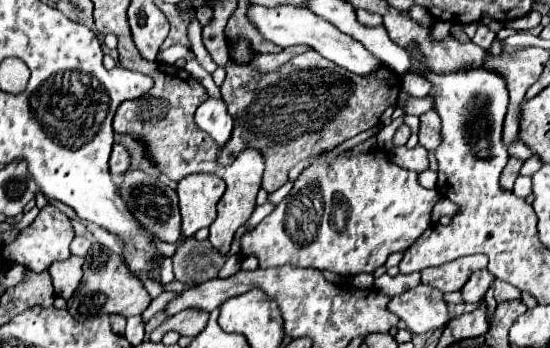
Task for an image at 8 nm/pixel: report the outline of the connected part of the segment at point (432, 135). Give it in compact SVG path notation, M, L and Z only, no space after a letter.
M427 111L421 119L421 129L419 129L419 143L429 151L435 153L435 149L441 145L441 119L437 111Z

